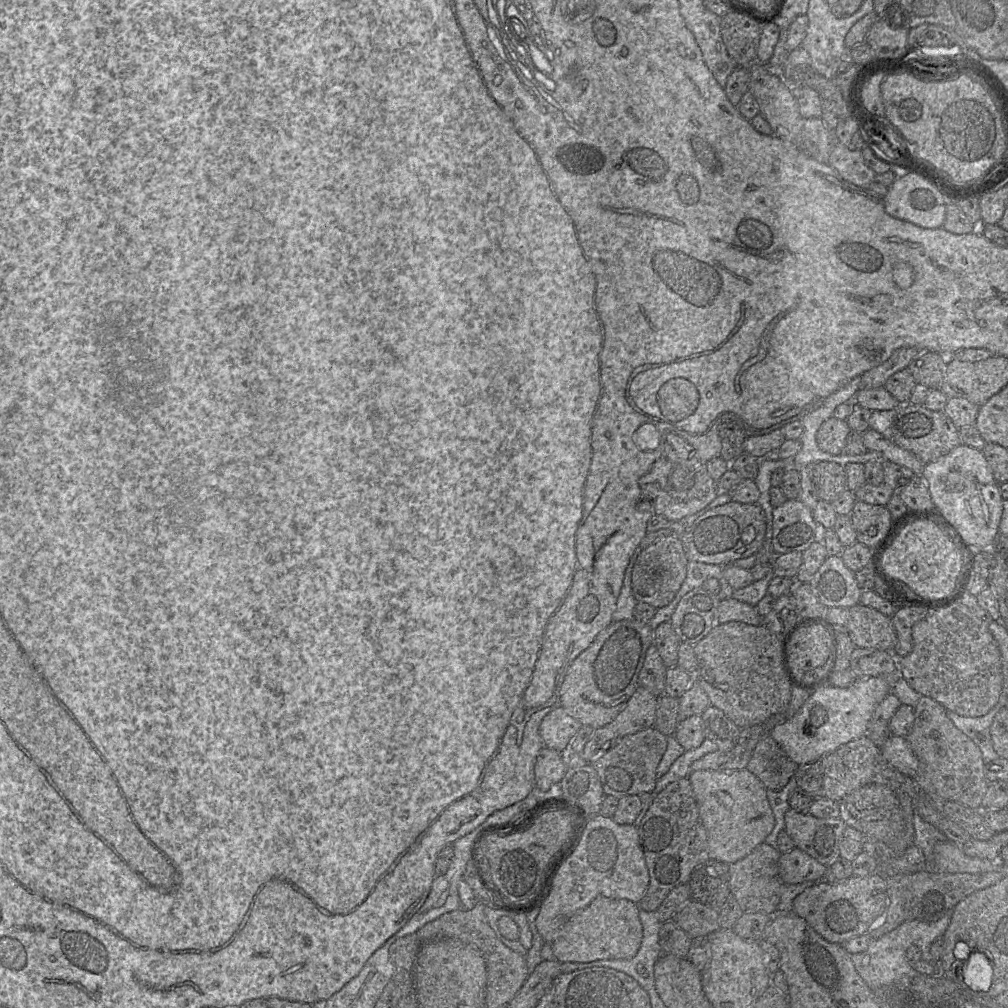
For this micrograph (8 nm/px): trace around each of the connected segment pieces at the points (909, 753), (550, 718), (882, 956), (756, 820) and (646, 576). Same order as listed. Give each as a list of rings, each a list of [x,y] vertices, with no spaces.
[[[890,735],[881,750],[884,759],[902,774],[911,778],[918,775],[920,763],[907,738]]]
[[[561,707],[550,711],[541,721],[539,734],[544,746],[560,753],[567,752],[567,745],[582,724]]]
[[[952,911],[948,912],[935,922],[906,921],[878,940],[873,940],[864,952],[852,954],[851,960],[862,979],[873,991],[876,991],[917,974],[907,959],[908,948],[913,945],[919,947],[922,951],[922,960],[932,961],[931,946],[936,939],[944,935],[951,920],[951,913]]]
[[[747,768],[737,770],[696,770],[689,775],[704,828],[708,836],[708,856],[727,864],[733,864],[763,843],[772,832],[775,818],[767,798],[767,788],[763,782]]]
[[[663,537],[646,547],[636,559],[631,575],[631,589],[635,599],[661,608],[676,596],[687,576],[689,560],[681,537]]]

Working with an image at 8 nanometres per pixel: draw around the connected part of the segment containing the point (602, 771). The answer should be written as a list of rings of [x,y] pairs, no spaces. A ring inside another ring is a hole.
[[[655,727],[622,737],[601,757],[590,764],[597,772],[605,796],[620,798],[625,795],[651,793],[657,782],[657,768],[666,752],[668,736]]]

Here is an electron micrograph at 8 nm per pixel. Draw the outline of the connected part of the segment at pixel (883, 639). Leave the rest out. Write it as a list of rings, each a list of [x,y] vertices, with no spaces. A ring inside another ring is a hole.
[[[858,603],[849,609],[845,630],[856,648],[893,652],[897,635],[891,618]]]

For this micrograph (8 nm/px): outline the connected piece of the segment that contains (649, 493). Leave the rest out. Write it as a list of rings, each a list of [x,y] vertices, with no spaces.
[[[676,433],[666,434],[661,455],[639,479],[643,499],[652,501],[655,515],[662,515],[669,521],[679,521],[703,509],[717,497],[717,482],[711,478],[705,464],[696,457],[694,448],[687,440]]]

